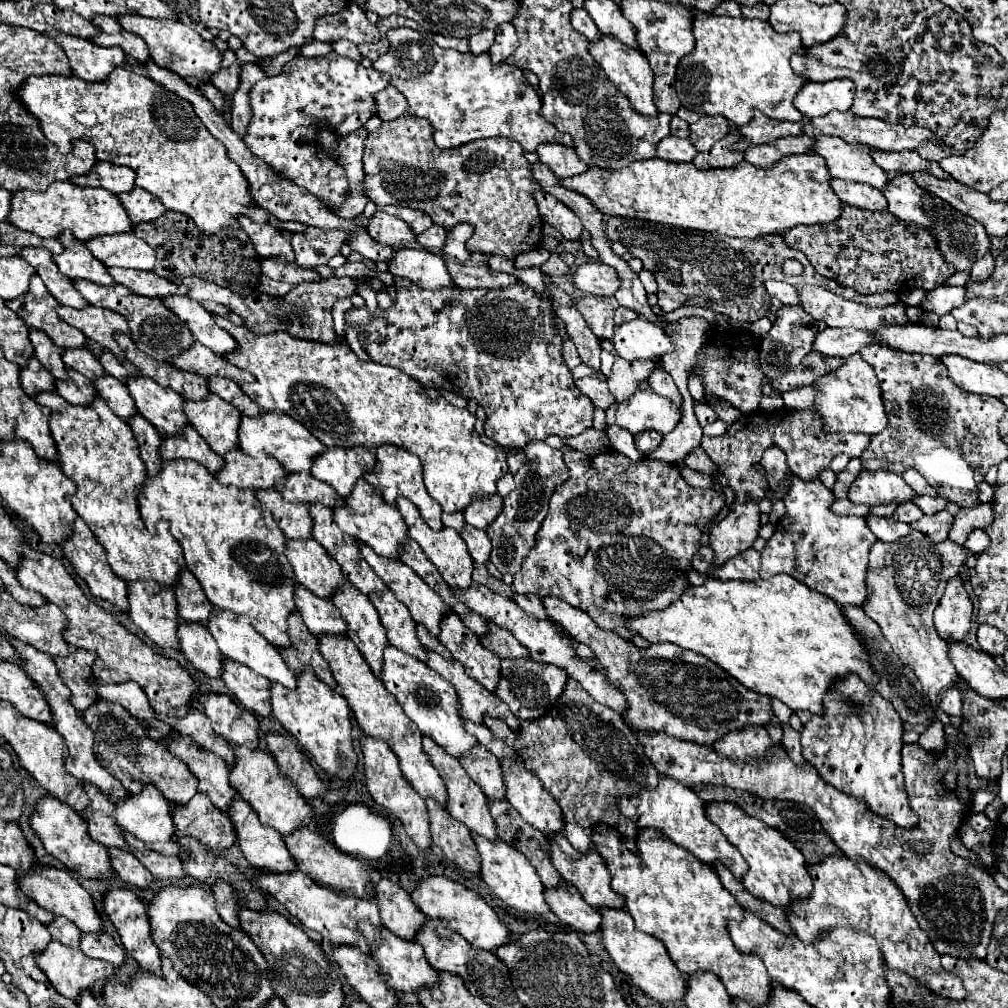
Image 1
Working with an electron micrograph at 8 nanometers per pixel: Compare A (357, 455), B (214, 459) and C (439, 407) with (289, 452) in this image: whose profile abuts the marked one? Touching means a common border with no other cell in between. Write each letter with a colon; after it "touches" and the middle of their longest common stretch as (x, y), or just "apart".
A: touches (315, 457)
B: apart
C: touches (297, 421)

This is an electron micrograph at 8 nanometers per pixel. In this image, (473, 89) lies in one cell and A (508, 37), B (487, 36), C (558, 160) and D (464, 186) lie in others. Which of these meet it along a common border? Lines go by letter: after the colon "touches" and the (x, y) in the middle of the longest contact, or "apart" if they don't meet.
A: touches (493, 61)
B: touches (479, 53)
C: touches (552, 142)
D: touches (467, 141)

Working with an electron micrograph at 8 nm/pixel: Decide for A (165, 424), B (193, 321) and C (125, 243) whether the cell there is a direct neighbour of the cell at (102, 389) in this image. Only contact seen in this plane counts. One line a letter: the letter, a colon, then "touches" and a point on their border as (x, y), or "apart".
A: touches (130, 397)
B: apart
C: apart

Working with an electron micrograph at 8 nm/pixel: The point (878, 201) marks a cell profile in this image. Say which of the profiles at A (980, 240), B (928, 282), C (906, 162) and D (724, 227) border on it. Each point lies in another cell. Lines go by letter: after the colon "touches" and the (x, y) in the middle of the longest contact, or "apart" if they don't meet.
A: touches (884, 198)
B: touches (863, 207)
C: apart
D: touches (834, 191)

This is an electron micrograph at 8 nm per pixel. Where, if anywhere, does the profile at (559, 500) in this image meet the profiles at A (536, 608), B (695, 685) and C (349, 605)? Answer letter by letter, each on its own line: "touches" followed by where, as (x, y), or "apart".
A: touches (527, 593)
B: touches (587, 614)
C: apart

